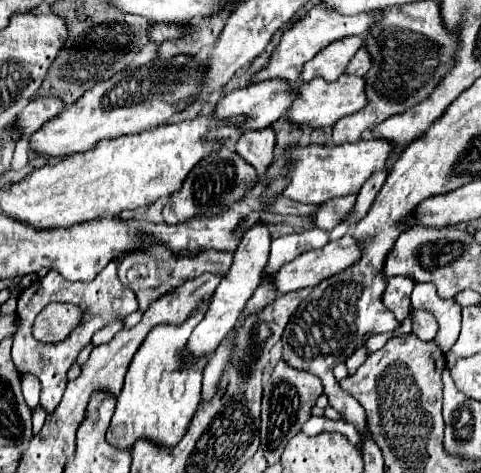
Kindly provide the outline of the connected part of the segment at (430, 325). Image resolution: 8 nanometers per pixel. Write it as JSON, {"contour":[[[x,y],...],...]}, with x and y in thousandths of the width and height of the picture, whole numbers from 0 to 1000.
{"contour":[[[854,653],[857,706],[865,706],[873,719],[902,719],[911,702],[911,683],[902,668],[884,655]]]}

